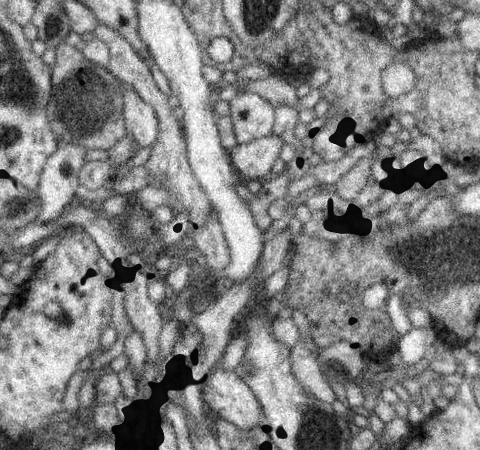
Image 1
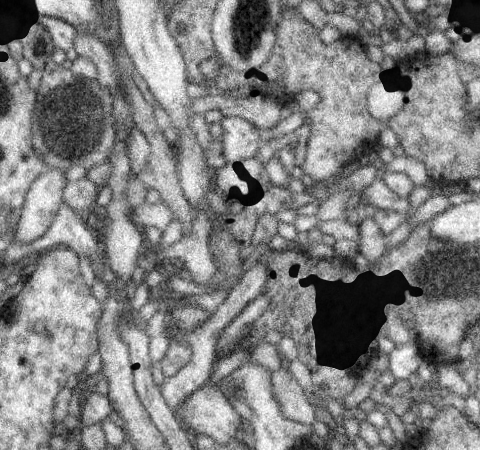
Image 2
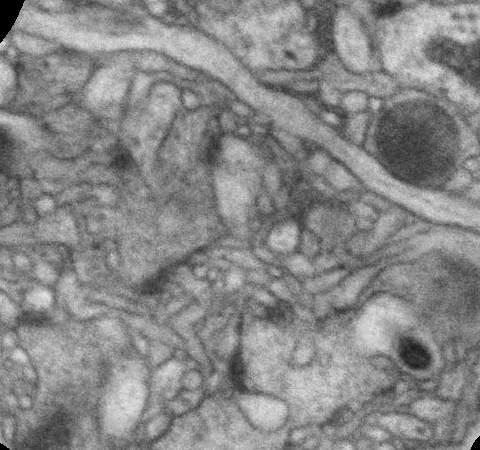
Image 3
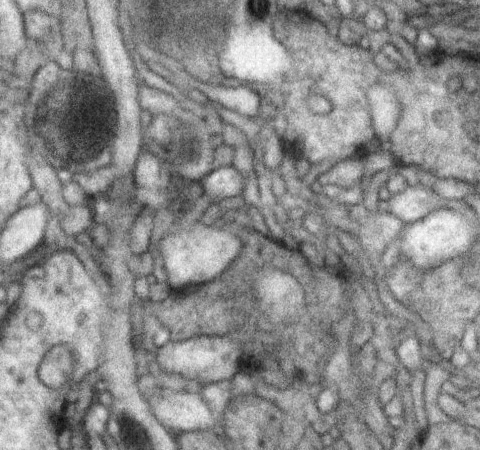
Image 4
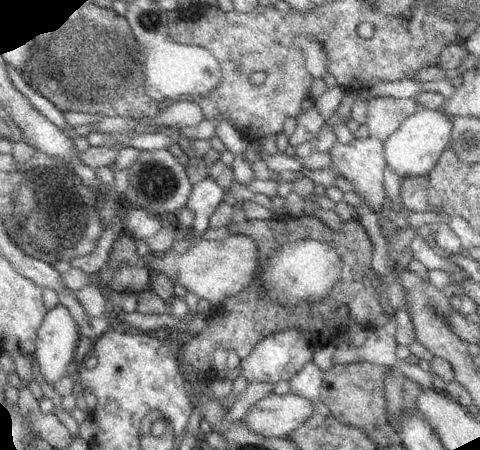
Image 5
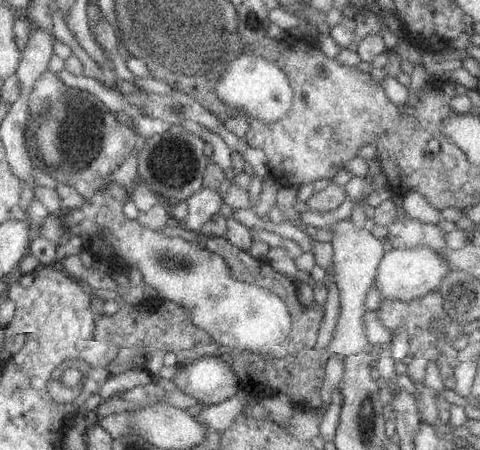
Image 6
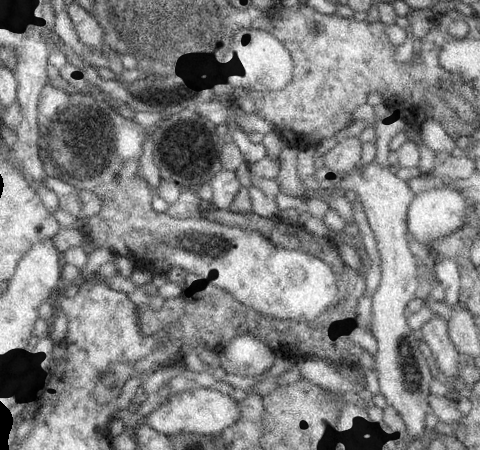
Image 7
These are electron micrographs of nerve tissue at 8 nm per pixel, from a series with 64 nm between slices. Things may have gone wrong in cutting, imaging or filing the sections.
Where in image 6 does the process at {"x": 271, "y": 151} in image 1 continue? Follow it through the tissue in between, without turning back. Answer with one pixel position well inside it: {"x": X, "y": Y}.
{"x": 205, "y": 203}

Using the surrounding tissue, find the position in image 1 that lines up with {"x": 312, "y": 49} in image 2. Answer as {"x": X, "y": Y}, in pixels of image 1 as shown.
{"x": 325, "y": 30}

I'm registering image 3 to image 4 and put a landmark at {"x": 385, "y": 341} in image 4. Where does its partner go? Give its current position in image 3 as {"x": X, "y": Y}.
{"x": 64, "y": 286}

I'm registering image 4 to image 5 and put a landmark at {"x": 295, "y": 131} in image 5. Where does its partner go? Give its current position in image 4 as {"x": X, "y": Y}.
{"x": 330, "y": 171}

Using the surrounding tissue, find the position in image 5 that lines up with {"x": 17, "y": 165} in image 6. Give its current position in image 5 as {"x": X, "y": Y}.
{"x": 23, "y": 267}

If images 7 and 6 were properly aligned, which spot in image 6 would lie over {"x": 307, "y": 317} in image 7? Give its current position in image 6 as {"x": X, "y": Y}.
{"x": 277, "y": 356}

